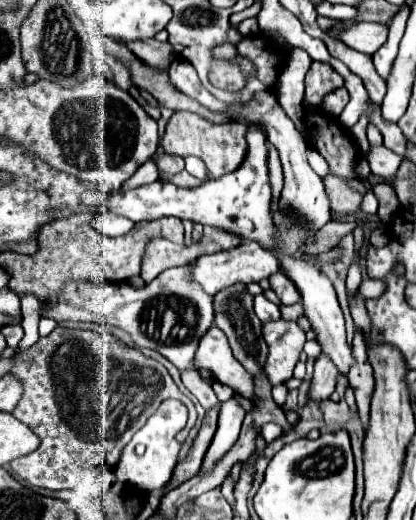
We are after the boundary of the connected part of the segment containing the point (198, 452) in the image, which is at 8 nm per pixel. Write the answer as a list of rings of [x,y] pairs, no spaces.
[[[211,410],[211,412],[207,412],[207,418],[203,422],[203,428],[201,428],[201,432],[199,432],[193,448],[191,448],[191,454],[189,454],[187,462],[183,462],[183,464],[179,462],[177,464],[177,468],[173,472],[173,478],[169,482],[171,488],[175,488],[177,484],[183,484],[185,480],[193,478],[201,470],[203,456],[205,456],[205,452],[207,452],[207,448],[211,444],[211,438],[215,434],[215,428],[217,428],[217,412]]]

